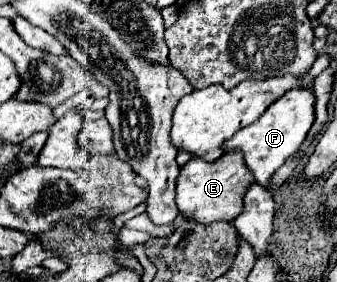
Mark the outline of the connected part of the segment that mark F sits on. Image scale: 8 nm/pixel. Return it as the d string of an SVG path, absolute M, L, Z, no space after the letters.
M290 89L284 97L278 97L276 103L268 105L268 109L258 117L258 121L240 129L232 139L224 141L222 147L226 153L240 151L244 155L244 163L248 165L250 173L254 173L254 179L266 187L266 183L270 181L270 175L300 149L312 123L314 123L312 89Z

